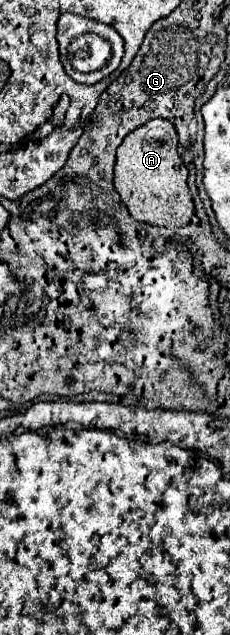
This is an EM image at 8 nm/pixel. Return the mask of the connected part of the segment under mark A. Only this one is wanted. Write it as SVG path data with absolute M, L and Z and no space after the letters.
M155 118L133 130L123 140L123 144L117 148L113 182L121 202L137 222L167 228L187 226L191 222L191 216L195 214L193 200L173 200L173 194L177 194L177 190L181 190L185 184L183 176L179 174L181 164L183 162L177 152L177 132L169 120Z

